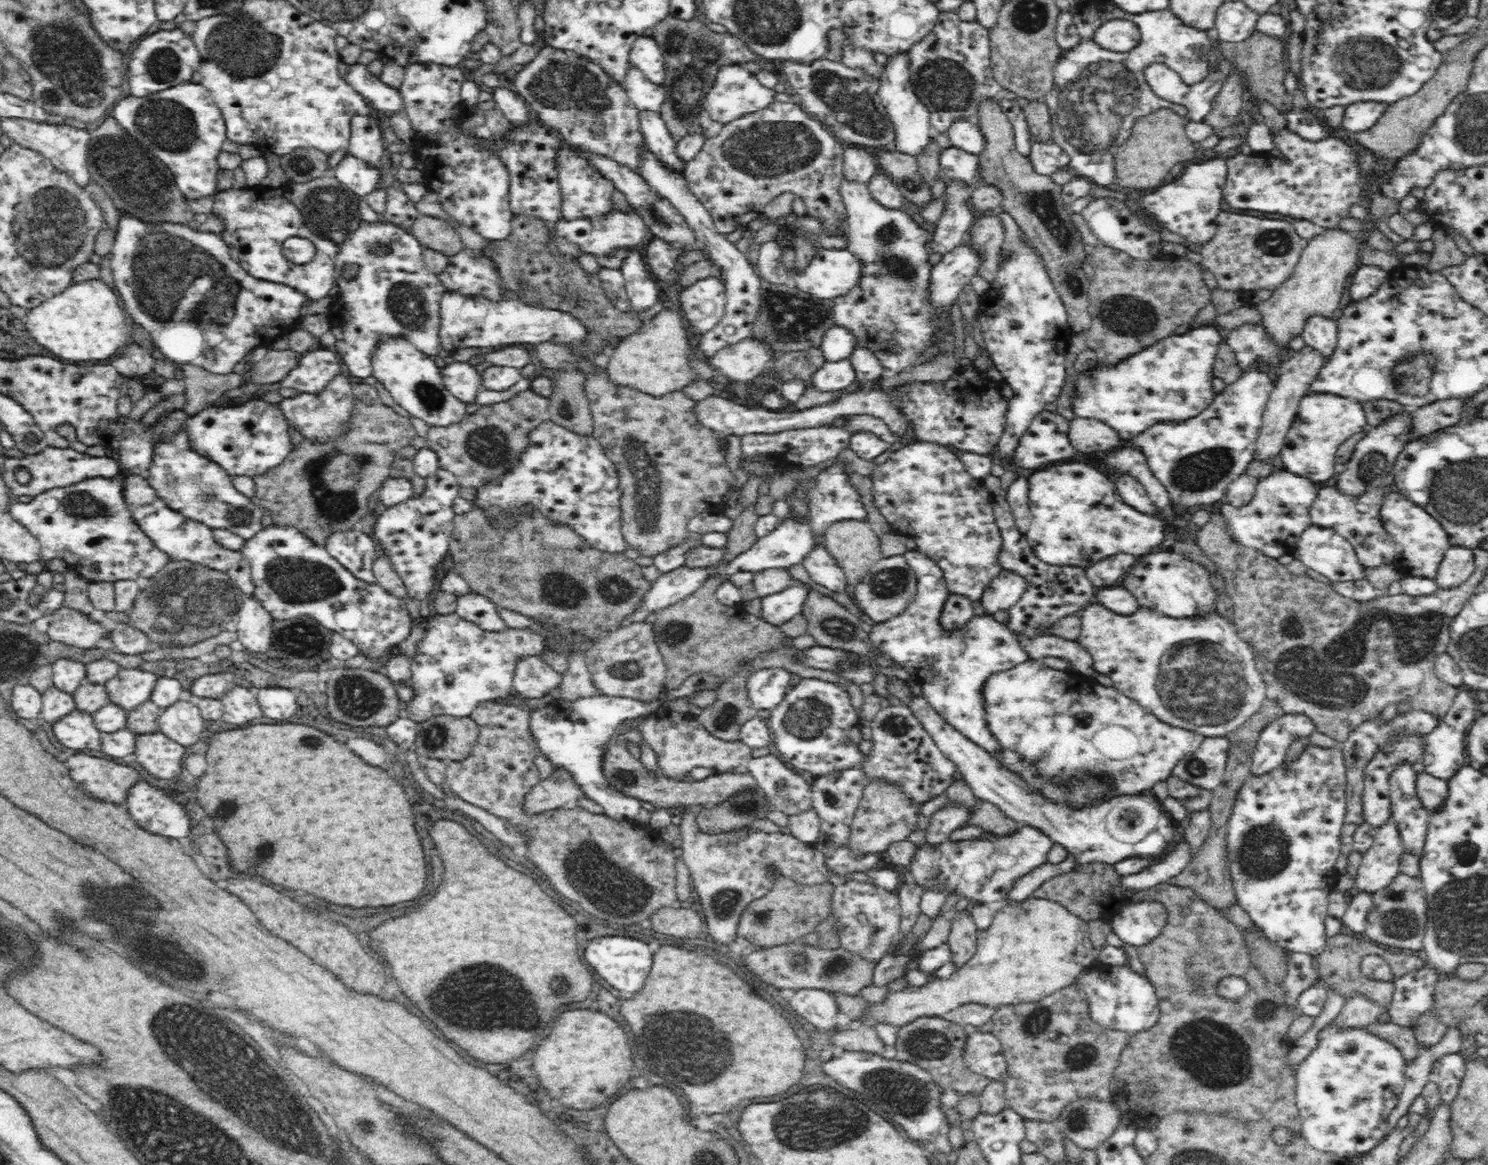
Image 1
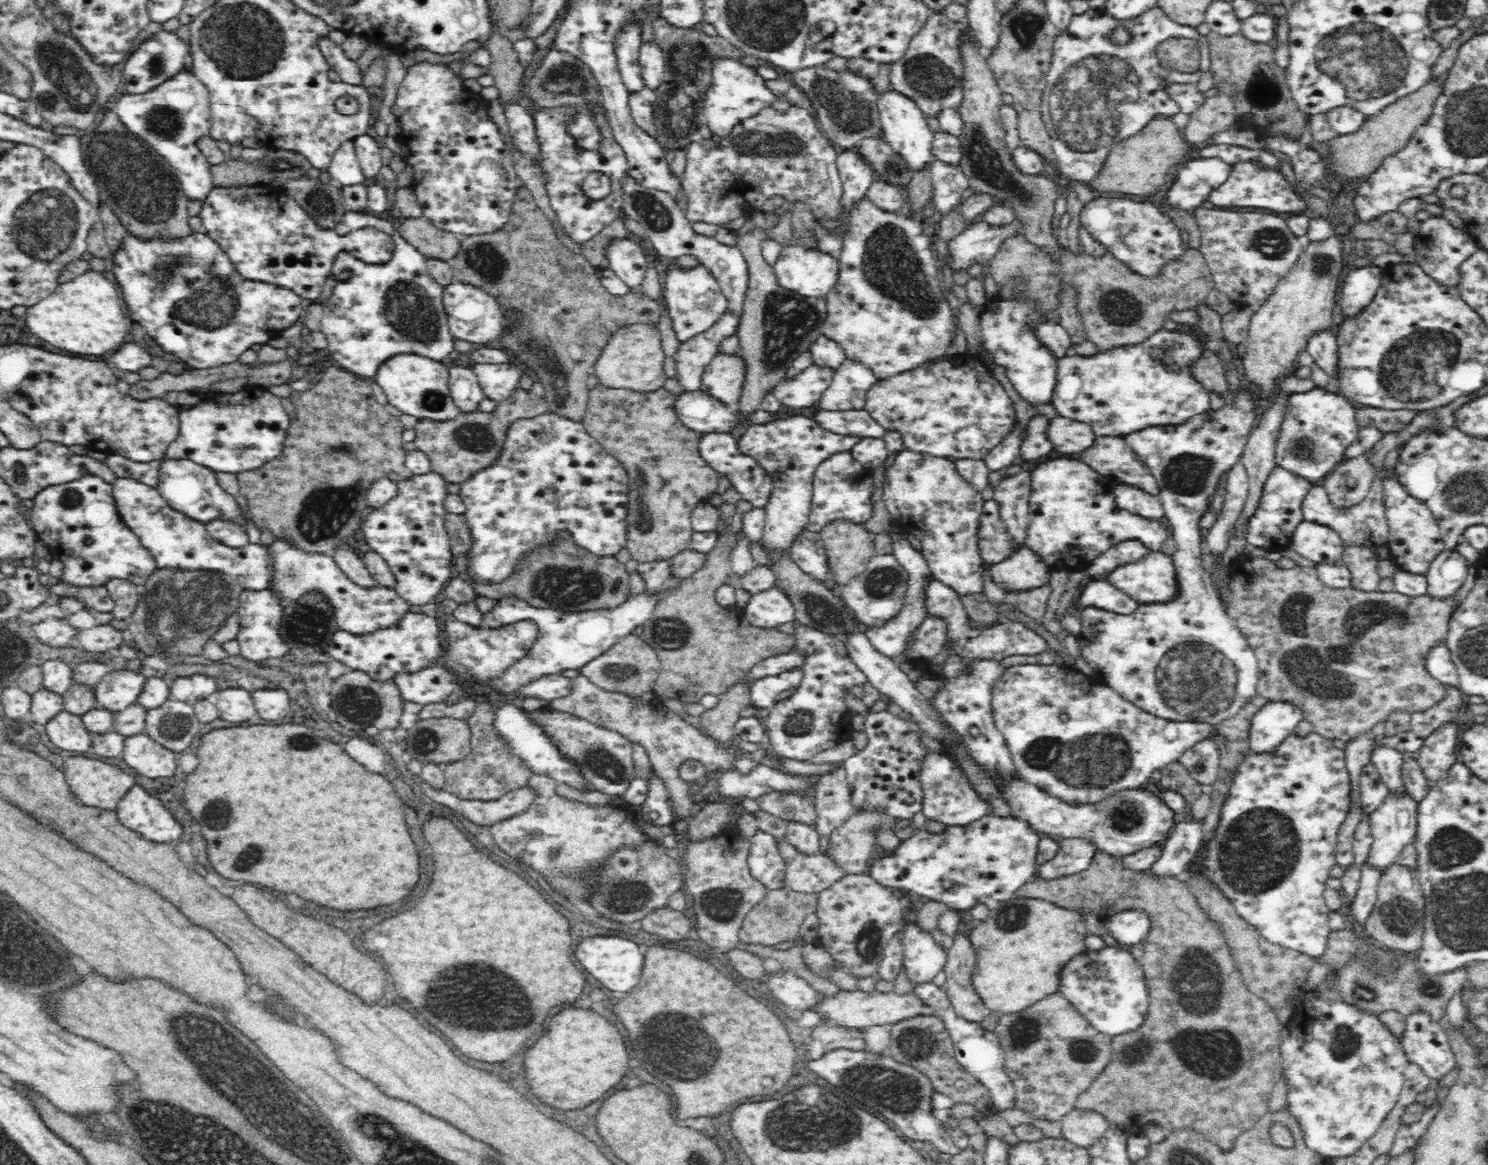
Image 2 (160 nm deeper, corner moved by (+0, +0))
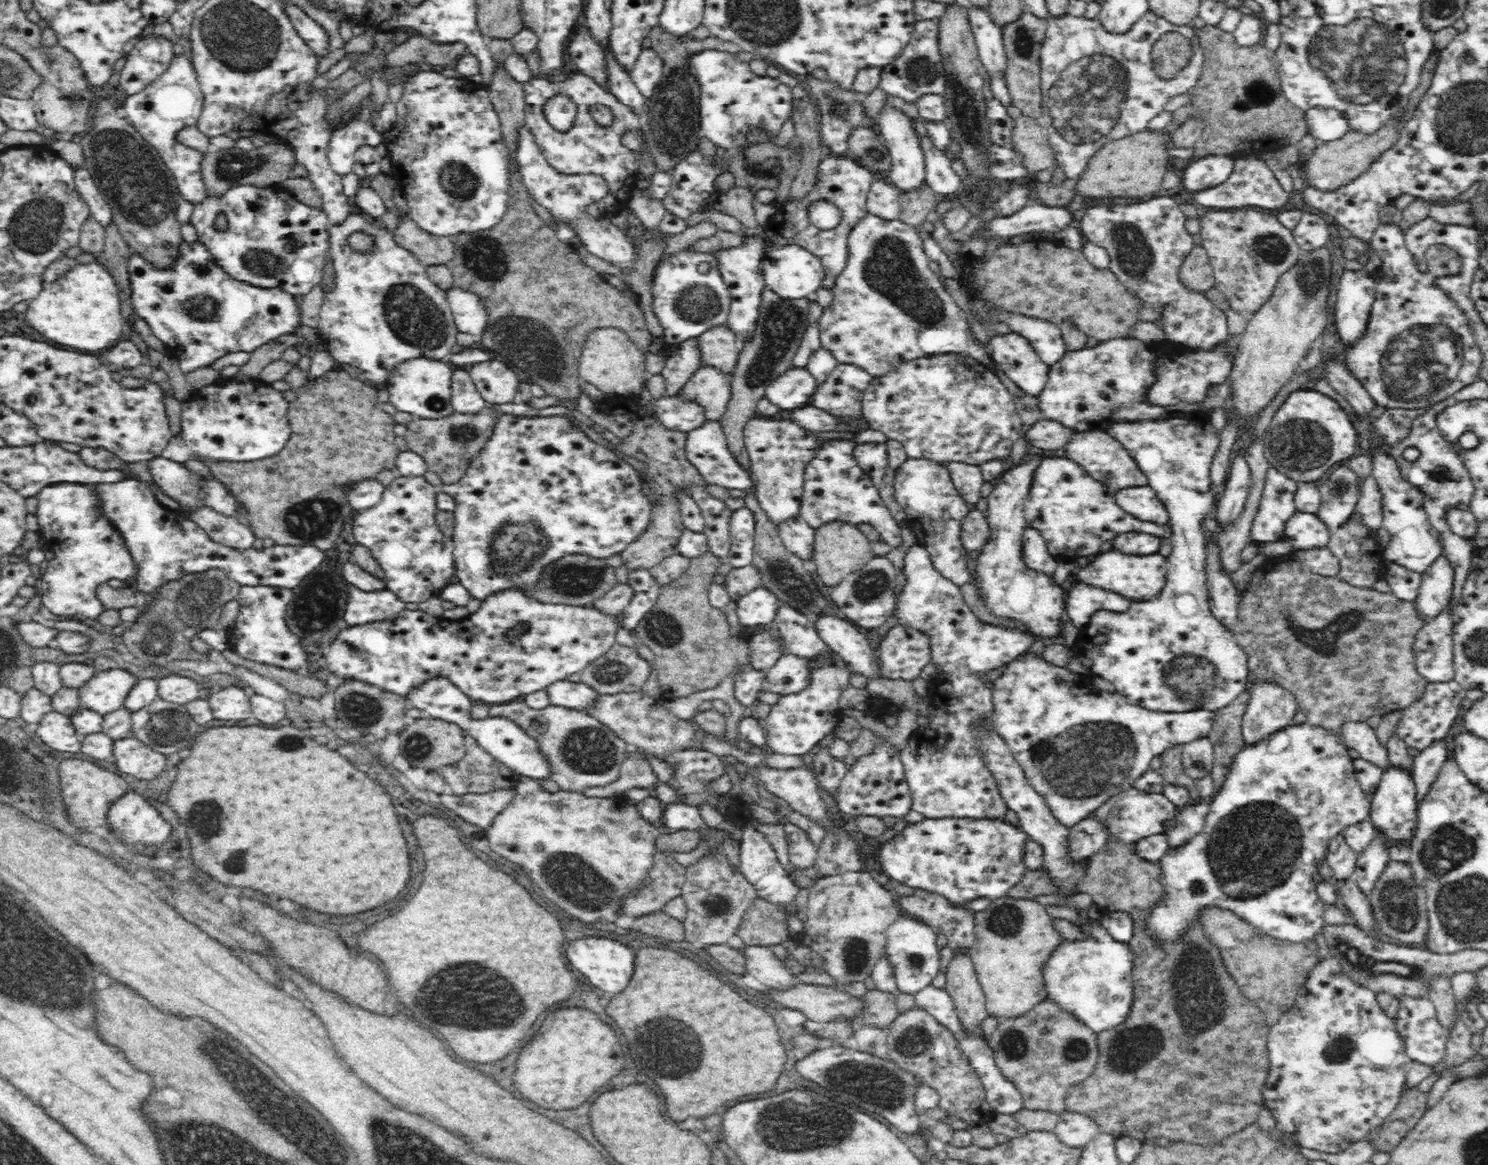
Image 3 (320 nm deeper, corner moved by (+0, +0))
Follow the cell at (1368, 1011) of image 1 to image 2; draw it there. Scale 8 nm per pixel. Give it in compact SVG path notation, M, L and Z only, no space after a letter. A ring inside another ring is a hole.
M1404 954L1398 955L1400 961L1404 964L1398 968L1398 974L1394 980L1383 980L1381 976L1376 976L1371 970L1366 970L1355 960L1350 960L1348 966L1344 970L1337 973L1336 978L1339 984L1339 997L1344 1004L1359 1008L1366 1014L1378 1016L1384 1012L1394 1010L1408 1017L1410 1014L1421 1012L1427 1014L1432 1022L1443 1025L1448 1002L1452 1000L1452 996L1462 989L1462 985L1467 981L1467 969L1458 968L1454 972L1436 976L1435 978L1423 976L1415 972L1415 961Z

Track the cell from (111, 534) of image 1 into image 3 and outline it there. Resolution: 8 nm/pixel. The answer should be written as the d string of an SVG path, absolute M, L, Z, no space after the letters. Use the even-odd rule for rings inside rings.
M58 483L47 486L37 494L38 506L35 513L38 520L38 534L45 543L47 550L55 552L55 560L51 566L38 579L38 596L49 608L52 614L58 616L71 616L82 619L96 619L105 609L98 600L96 588L100 584L108 583L110 580L122 580L133 585L141 576L140 565L134 561L124 535L114 527L112 521L104 515L104 503L98 496L96 488L92 490L92 484L80 483Z

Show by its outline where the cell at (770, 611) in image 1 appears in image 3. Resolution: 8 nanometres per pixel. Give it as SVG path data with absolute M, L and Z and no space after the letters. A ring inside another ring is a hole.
M760 586L736 601L736 614L744 630L772 625L781 605L781 600L771 590Z

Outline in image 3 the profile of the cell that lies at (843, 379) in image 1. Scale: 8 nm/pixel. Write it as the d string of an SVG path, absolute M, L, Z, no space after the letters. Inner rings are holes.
M793 367L776 378L765 396L782 409L798 409L810 405L818 388L816 377L806 367Z

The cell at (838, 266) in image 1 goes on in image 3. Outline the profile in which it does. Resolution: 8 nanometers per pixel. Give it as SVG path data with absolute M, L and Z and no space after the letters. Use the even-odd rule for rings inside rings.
M797 244L775 246L763 254L761 261L765 287L774 290L783 299L814 297L816 291L823 288L827 278L826 269L820 257Z

